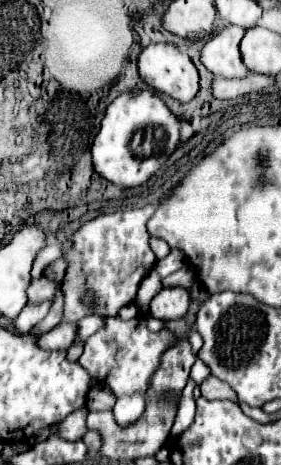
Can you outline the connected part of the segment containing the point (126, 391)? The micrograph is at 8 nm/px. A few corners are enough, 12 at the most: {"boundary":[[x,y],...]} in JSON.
{"boundary":[[102,317],[78,363],[116,397],[148,397],[176,335]]}

